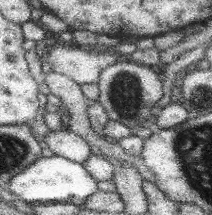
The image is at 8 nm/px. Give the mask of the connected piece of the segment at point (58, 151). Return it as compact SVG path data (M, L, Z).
M63 128L43 136L43 144L56 155L83 164L92 155L92 146L74 131Z

